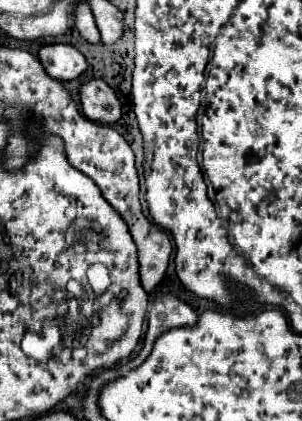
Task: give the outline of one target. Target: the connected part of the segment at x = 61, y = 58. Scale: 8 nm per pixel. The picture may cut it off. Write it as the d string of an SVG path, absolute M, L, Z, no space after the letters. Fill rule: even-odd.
M46 45L38 53L40 63L52 79L72 81L78 79L86 69L86 57L72 45Z

